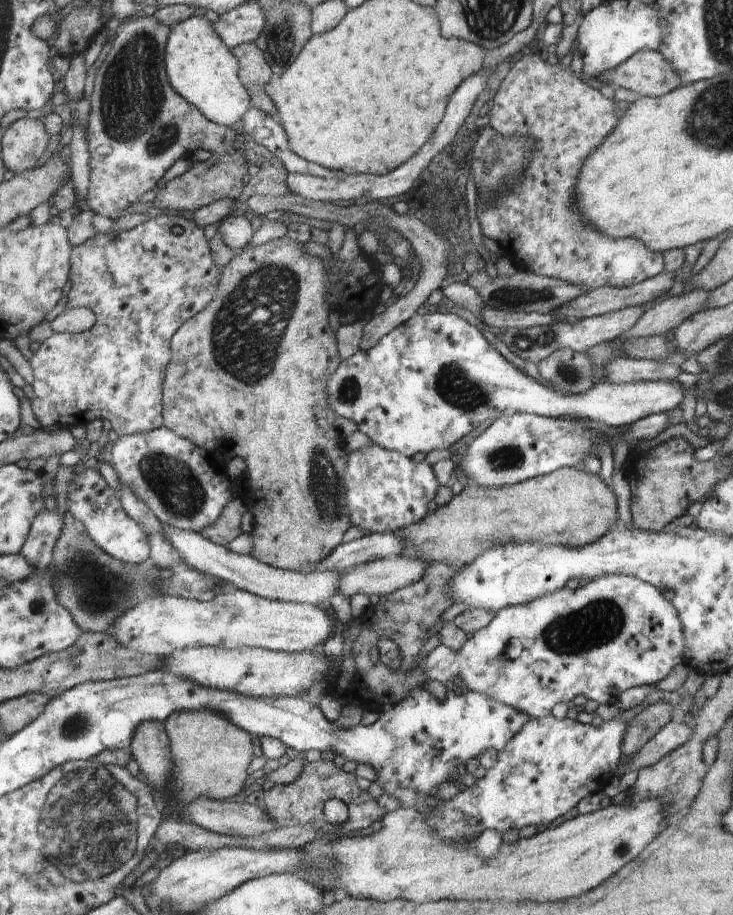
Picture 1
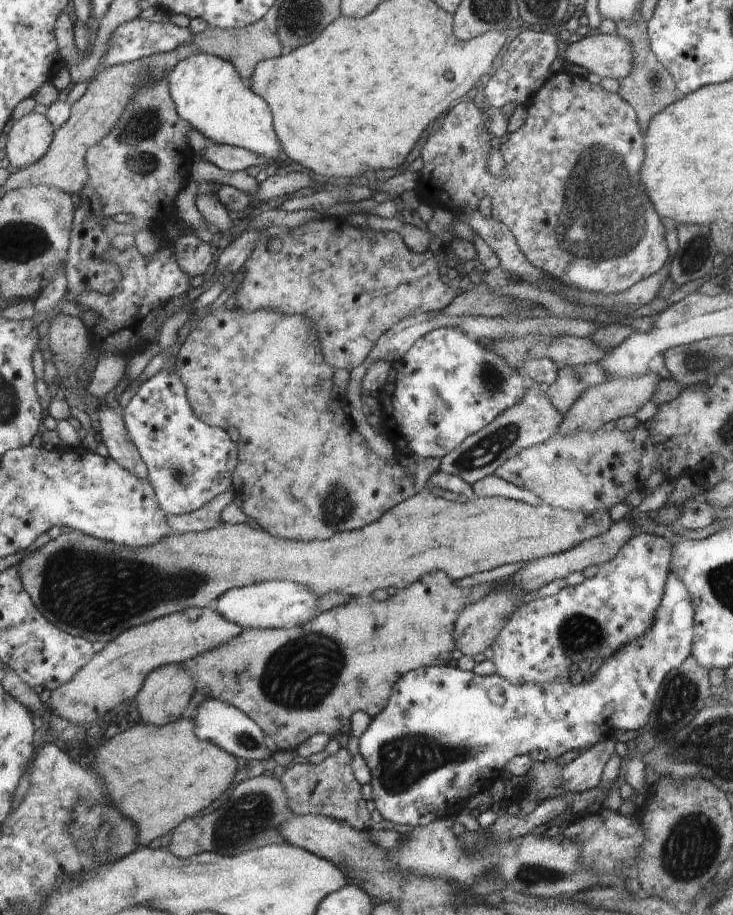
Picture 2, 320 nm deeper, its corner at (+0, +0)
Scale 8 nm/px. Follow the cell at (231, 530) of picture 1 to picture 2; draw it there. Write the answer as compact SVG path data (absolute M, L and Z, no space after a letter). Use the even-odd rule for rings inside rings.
M226 490L226 492L212 498L208 505L202 506L190 514L167 516L168 526L176 533L200 533L212 530L216 524L223 522L221 513L232 502L233 497L233 490Z

